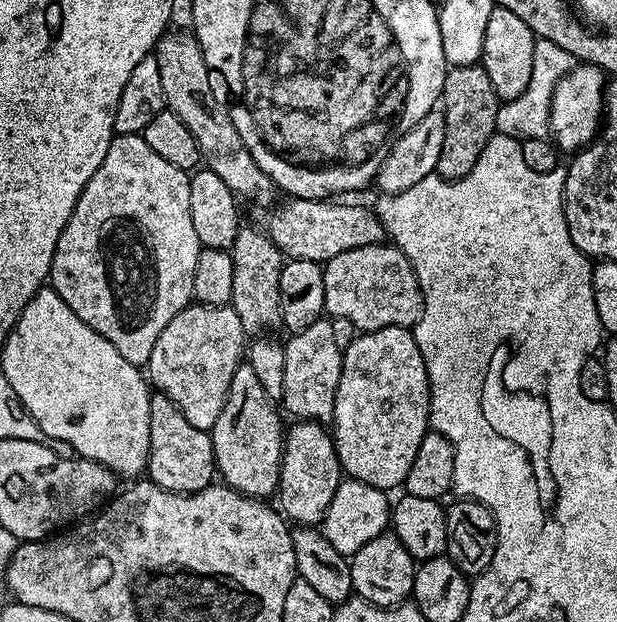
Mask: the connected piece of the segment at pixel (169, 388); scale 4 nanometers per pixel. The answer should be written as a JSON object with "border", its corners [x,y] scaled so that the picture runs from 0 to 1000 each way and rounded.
{"border":[[[310,486],[303,495],[292,498],[292,505],[285,505],[285,511],[279,511],[279,518],[272,518],[272,524],[266,524],[266,531],[259,531],[259,543],[253,543],[253,556],[246,556],[246,576],[240,587],[241,616],[279,640],[279,646],[285,646],[298,672],[305,672],[318,691],[339,695],[344,685],[350,685],[357,659],[363,659],[376,601],[382,601],[387,585],[394,584],[400,553],[402,537],[395,524],[389,524],[389,511],[382,511],[379,495]]]}

